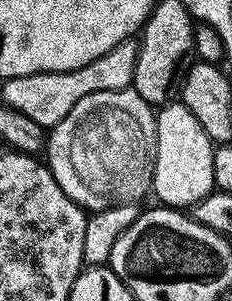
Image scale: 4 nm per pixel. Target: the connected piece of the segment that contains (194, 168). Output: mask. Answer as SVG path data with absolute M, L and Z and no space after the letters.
M169 101L156 112L157 147L153 150L152 194L158 195L160 202L174 209L189 209L212 195L213 148L209 134L195 121L195 117L180 101Z

